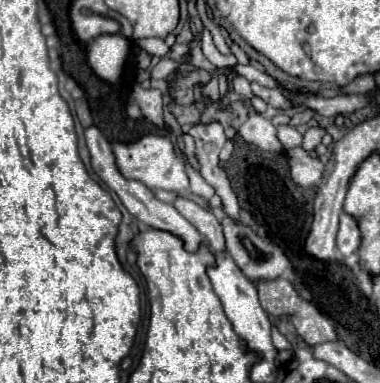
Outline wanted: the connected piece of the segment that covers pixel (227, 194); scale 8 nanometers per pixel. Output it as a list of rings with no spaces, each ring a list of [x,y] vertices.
[[[208,122],[208,124],[196,124],[190,128],[190,136],[196,140],[196,156],[200,162],[200,174],[202,178],[216,190],[216,194],[222,198],[224,212],[234,220],[240,222],[240,206],[238,200],[230,188],[230,182],[226,178],[226,172],[218,166],[218,154],[226,142],[226,134],[220,122]]]

